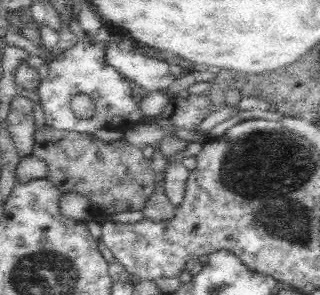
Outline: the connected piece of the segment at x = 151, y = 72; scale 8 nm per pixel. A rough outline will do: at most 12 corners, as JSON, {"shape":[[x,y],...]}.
{"shape":[[105,25],[106,61],[144,90],[169,88],[175,77],[154,54],[140,54]]}

